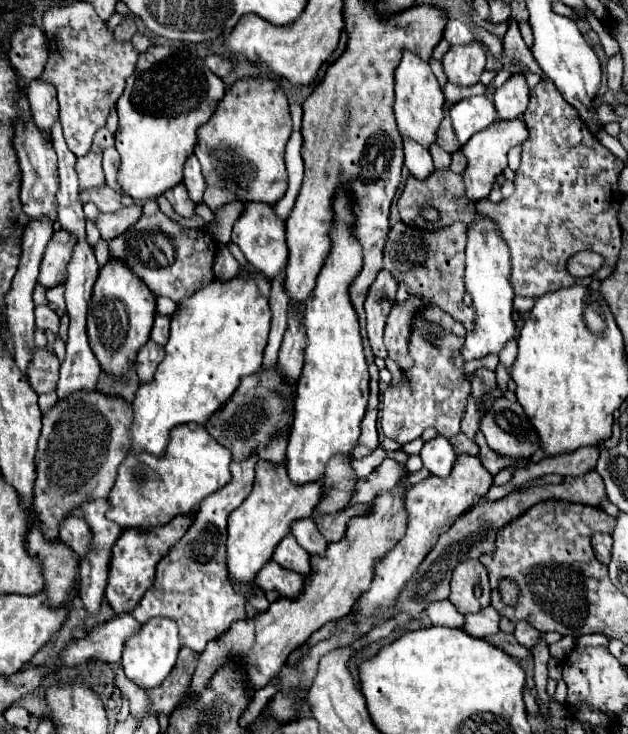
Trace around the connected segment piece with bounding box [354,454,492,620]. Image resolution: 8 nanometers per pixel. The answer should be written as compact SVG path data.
M460 454L456 458L450 476L446 478L428 476L426 480L410 486L406 492L408 530L404 538L394 546L394 550L388 552L388 556L378 564L370 590L364 592L356 602L360 606L360 612L356 614L354 620L362 620L362 616L368 616L368 612L372 612L376 604L388 604L388 600L392 600L392 596L396 596L396 592L404 588L408 576L416 572L420 562L434 548L440 534L448 532L448 528L456 522L456 518L468 512L468 508L472 508L490 490L490 486L492 486L492 474L482 466L482 462L476 456L468 456L468 454Z

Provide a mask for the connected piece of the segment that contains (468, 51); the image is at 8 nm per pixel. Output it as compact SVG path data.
M478 42L468 46L450 46L450 50L442 56L442 68L452 84L472 86L480 82L480 74L484 72L486 56Z

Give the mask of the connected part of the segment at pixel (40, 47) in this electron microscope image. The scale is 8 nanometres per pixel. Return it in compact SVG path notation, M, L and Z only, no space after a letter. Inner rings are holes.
M22 25L10 40L8 60L24 82L36 80L46 66L48 44L45 33L35 25Z

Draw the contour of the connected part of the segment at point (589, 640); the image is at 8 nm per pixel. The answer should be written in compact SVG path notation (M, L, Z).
M587 634L584 636L579 636L577 639L577 646L607 646L609 643L609 639L603 634Z

